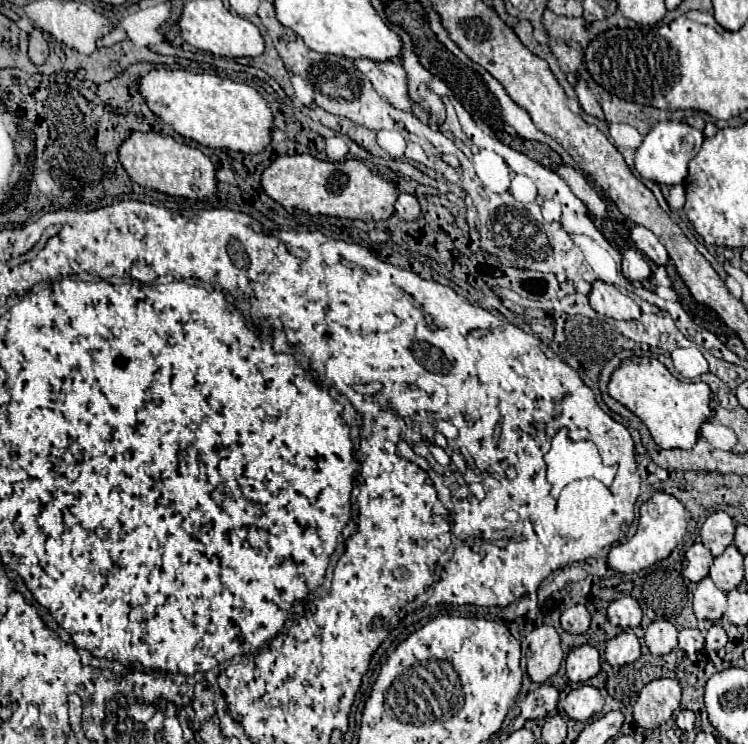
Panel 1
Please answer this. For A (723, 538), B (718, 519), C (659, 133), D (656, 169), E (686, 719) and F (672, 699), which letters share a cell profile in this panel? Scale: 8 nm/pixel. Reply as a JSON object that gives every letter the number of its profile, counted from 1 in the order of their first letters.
{"A":1,"B":1,"C":2,"D":2,"E":3,"F":4}

